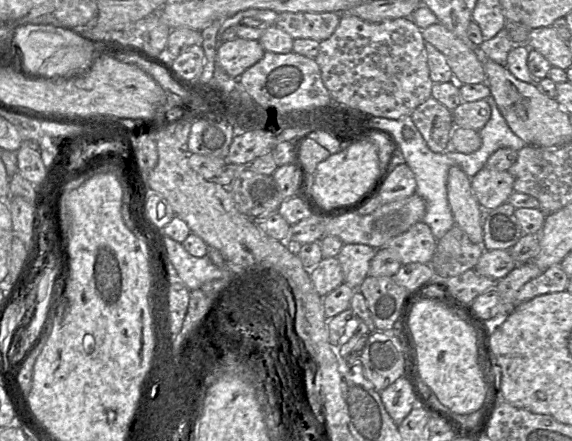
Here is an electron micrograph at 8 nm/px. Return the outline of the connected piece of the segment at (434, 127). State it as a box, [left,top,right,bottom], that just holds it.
[411,97,455,153]

